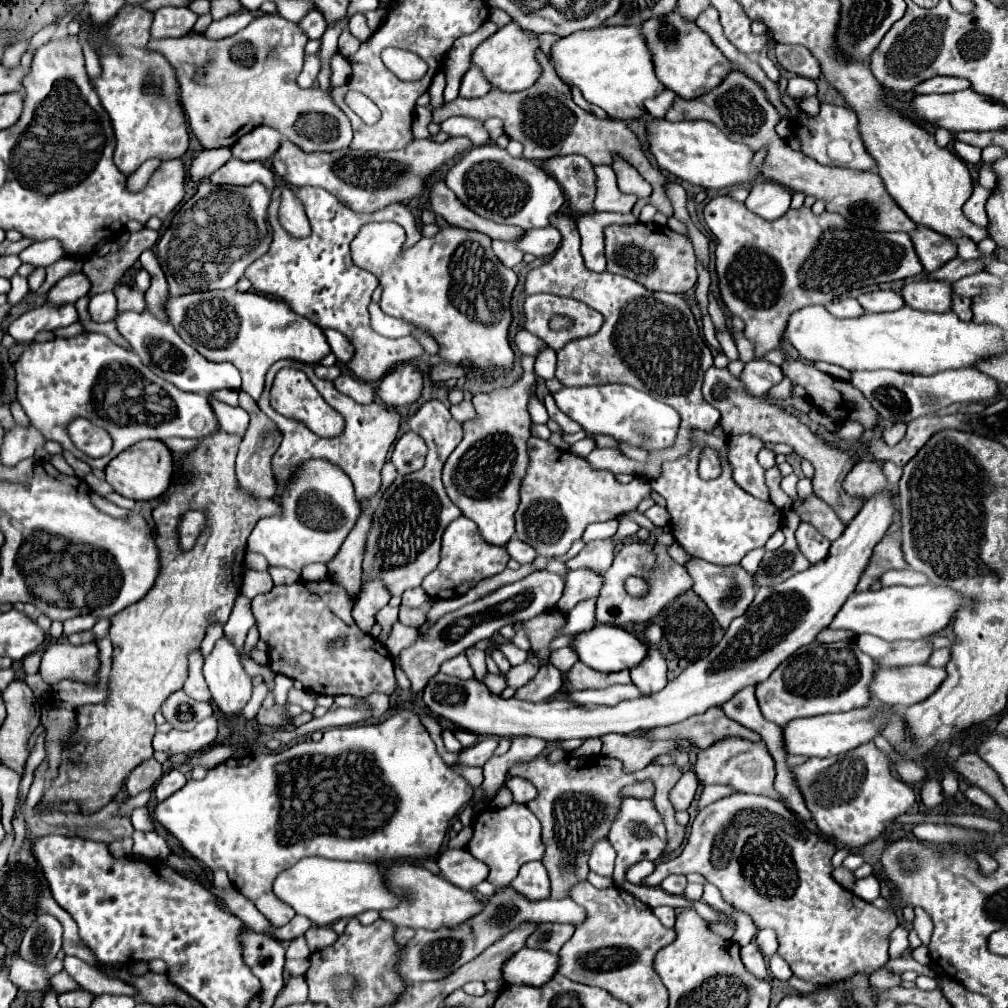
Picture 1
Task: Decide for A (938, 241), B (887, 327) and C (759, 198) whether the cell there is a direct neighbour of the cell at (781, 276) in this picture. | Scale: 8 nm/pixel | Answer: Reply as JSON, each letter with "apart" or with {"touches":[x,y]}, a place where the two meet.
{"A":{"touches":[916,251]},"B":{"touches":[798,309]},"C":{"touches":[764,217]}}

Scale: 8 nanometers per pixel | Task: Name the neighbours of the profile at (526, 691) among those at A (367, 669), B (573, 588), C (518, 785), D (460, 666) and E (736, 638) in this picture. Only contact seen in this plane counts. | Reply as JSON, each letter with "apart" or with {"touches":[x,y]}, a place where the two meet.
{"A":"apart","B":"apart","C":"apart","D":"apart","E":{"touches":[532,701]}}

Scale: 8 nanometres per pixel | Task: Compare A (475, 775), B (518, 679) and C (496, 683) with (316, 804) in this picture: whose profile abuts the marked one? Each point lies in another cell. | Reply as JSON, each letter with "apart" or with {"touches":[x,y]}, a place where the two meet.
{"A":{"touches":[462,777]},"B":"apart","C":"apart"}

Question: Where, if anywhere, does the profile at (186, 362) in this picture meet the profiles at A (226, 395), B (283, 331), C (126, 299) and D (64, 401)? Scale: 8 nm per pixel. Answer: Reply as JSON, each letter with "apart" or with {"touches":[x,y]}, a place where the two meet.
{"A":{"touches":[224,388]},"B":{"touches":[205,356]},"C":{"touches":[132,310]},"D":{"touches":[166,379]}}

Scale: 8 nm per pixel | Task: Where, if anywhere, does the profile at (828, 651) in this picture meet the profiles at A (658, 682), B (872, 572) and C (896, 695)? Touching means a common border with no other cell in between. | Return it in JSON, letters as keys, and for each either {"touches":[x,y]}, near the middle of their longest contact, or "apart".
{"A":"apart","B":"apart","C":{"touches":[870,685]}}

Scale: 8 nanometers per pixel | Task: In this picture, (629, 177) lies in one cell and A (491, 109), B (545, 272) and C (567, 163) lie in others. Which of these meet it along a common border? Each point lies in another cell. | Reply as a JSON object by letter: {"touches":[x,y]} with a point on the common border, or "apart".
{"A":{"touches":[636,168]},"B":"apart","C":"apart"}

